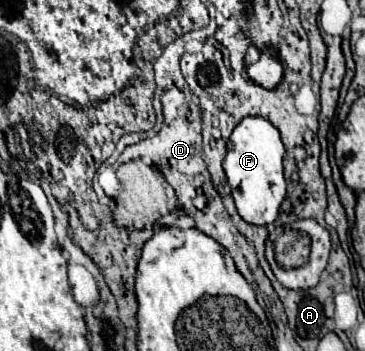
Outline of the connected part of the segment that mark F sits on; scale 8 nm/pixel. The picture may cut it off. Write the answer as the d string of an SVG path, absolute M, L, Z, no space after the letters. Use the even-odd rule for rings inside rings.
M243 118L227 142L223 170L233 192L239 216L253 226L267 226L279 216L279 206L285 200L283 178L285 148L279 130L265 118Z

